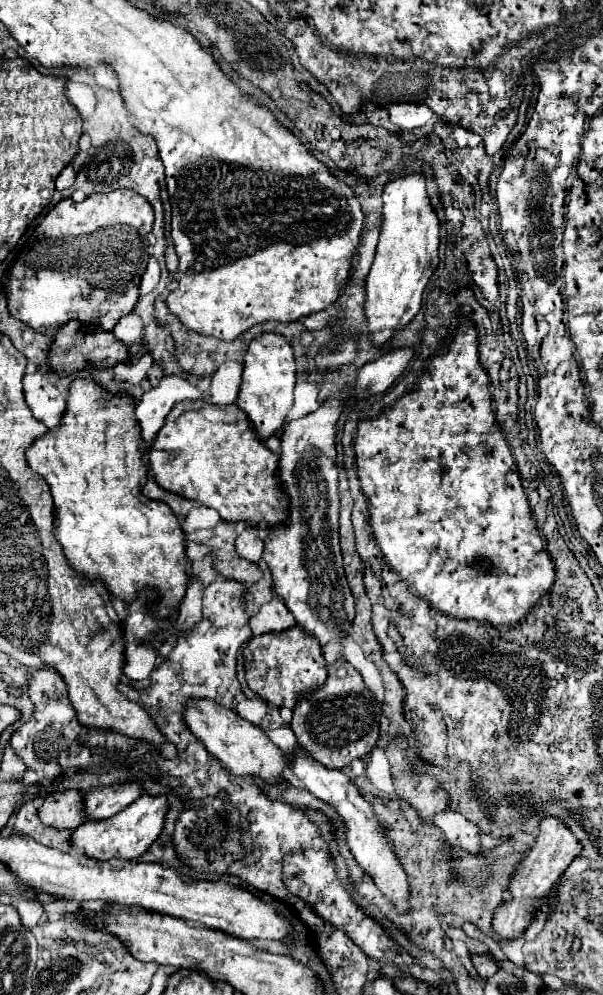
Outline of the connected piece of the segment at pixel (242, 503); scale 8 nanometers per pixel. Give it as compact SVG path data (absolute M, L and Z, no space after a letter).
M203 401L177 403L151 447L149 465L157 485L179 497L215 509L223 521L245 521L249 527L257 527L263 521L267 527L275 527L289 519L289 497L283 493L279 479L275 477L279 471L279 455L269 451L263 441L257 439L253 423L237 405L217 407Z

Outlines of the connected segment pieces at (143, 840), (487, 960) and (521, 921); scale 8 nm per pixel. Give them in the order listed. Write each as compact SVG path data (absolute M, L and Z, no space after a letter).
M143 793L119 813L99 821L85 821L81 827L77 827L73 833L73 847L81 847L89 857L95 857L101 861L109 861L109 859L133 861L141 857L153 841L157 841L157 837L163 831L167 811L169 811L169 801L165 795L153 797Z
M471 955L471 963L473 963L473 971L479 979L489 979L491 975L497 973L497 965L491 957L481 957L481 955Z
M545 817L539 827L539 837L533 843L533 847L525 853L523 863L519 865L515 877L509 883L509 893L513 895L511 903L503 903L497 907L495 917L493 917L493 929L505 937L505 939L517 939L523 935L523 931L529 927L533 919L533 907L549 897L549 889L553 883L565 873L565 869L571 865L571 861L581 853L581 845L575 839L575 835L563 825L561 819L557 817Z

